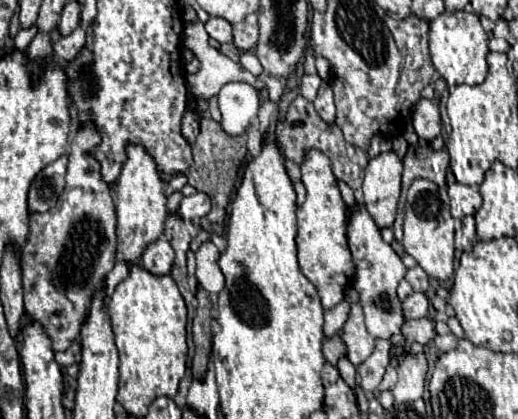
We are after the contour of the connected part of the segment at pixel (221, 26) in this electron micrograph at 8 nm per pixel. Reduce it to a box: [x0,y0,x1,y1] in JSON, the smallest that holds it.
[205,17,233,43]

